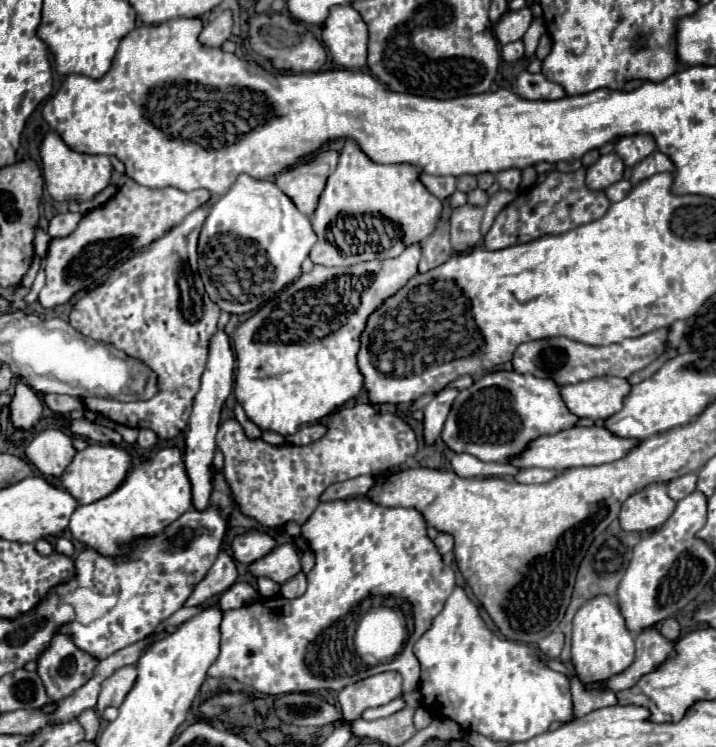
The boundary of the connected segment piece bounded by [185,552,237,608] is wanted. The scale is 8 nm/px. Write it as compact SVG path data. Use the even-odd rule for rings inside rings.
M221 552L219 558L215 560L215 564L211 566L211 570L207 572L207 576L195 586L195 590L191 592L191 596L187 598L185 606L199 606L205 604L213 598L217 598L219 594L223 594L225 590L229 590L237 580L237 568L235 568L235 560Z

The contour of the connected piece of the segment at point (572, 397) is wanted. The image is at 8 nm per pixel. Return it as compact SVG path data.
M617 376L591 378L561 388L561 396L567 408L573 414L591 420L607 420L607 416L619 412L619 408L623 408L627 392L631 392L631 384L625 378Z

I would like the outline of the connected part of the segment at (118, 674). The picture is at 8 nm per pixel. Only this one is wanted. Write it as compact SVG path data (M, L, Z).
M123 666L123 668L115 670L101 684L101 692L99 692L99 700L97 700L95 712L101 714L107 706L123 704L127 692L135 686L135 680L137 680L137 668L135 666Z

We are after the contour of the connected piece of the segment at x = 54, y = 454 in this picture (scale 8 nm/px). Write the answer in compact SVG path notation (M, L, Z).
M43 430L27 446L27 458L45 476L61 476L75 458L75 446L71 436L61 430Z

